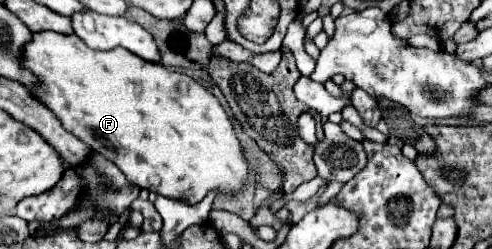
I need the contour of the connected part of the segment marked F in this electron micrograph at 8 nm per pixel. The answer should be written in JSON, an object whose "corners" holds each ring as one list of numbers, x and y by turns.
{"corners":[[35,32,31,38,33,40,23,46,19,60,21,68,27,68,37,78,35,88,29,88,29,92,59,118,63,128,111,160,131,184,161,196,179,196,189,202,199,202,209,190,235,192,241,188,249,164,225,110,199,82,187,74,171,72,161,64,151,64,125,48,107,52,91,50,75,34,61,36,59,32]]}

